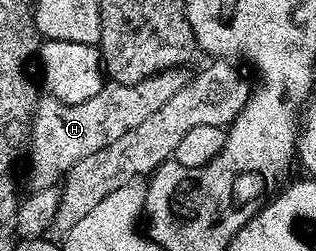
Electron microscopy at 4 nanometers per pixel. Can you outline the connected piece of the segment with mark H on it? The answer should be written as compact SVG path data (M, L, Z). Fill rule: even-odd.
M170 68L158 72L156 76L145 78L136 84L104 83L103 89L86 102L66 104L57 98L44 95L37 103L31 121L31 139L29 141L29 160L26 187L32 192L54 188L66 176L67 171L81 158L89 158L89 154L97 154L97 150L105 150L121 134L133 130L133 126L141 126L149 114L161 110L181 86L189 79L183 68Z

